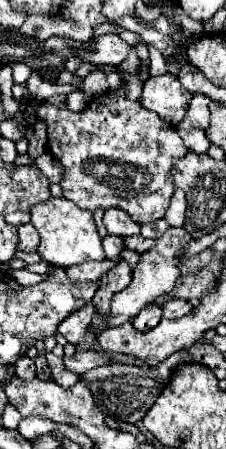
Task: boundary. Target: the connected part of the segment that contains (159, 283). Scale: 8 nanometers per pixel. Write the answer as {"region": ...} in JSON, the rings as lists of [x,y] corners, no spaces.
{"region":[[[170,228],[170,230],[164,232],[162,238],[156,240],[156,248],[152,248],[152,250],[148,250],[148,252],[144,252],[140,256],[140,262],[134,268],[134,278],[132,278],[130,286],[126,290],[118,292],[112,298],[112,312],[110,312],[110,318],[108,318],[110,326],[120,326],[124,322],[130,322],[144,306],[150,306],[158,296],[164,296],[174,288],[174,284],[176,284],[176,280],[180,276],[178,252],[188,242],[190,242],[190,236],[188,236],[188,232],[184,228]]]}

